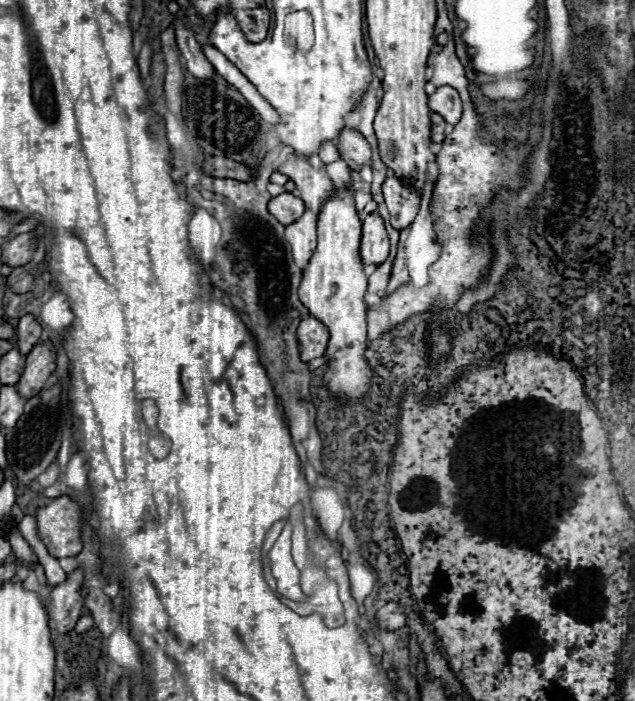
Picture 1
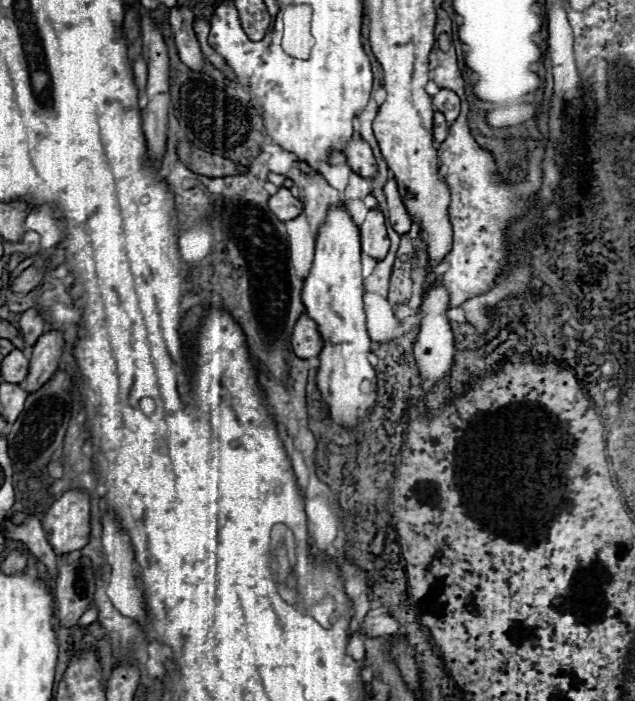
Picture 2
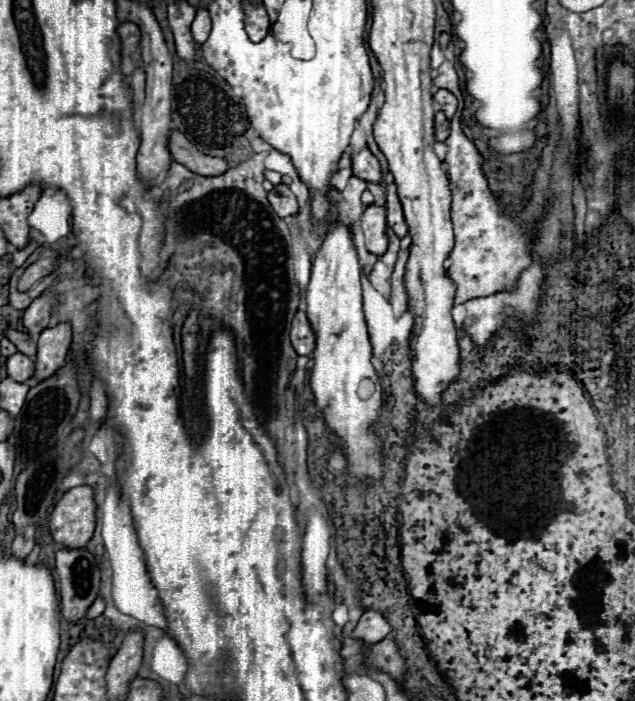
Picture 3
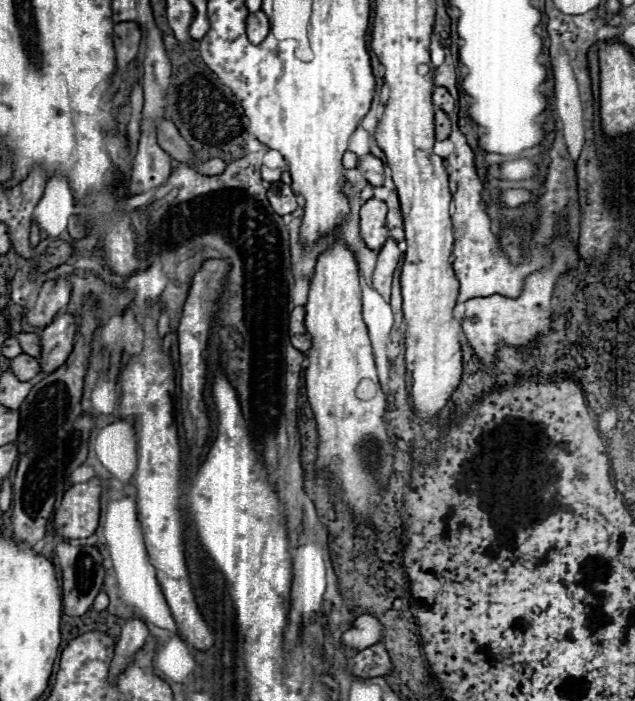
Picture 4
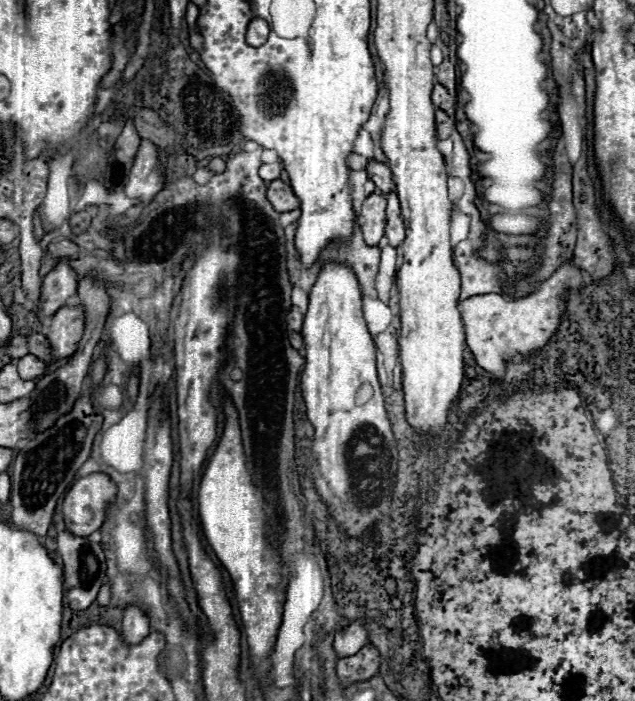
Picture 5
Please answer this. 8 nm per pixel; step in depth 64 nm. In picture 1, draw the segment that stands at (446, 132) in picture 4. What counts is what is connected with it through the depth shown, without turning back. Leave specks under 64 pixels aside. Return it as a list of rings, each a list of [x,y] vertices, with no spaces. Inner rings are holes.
[[[432,112],[432,142],[442,142],[444,140],[444,130],[446,130],[446,122],[440,114]]]

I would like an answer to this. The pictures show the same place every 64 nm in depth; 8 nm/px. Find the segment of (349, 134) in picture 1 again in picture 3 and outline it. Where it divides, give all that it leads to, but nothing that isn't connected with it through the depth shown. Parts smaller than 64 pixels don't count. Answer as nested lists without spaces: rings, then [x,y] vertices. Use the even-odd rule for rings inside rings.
[[[362,148],[358,152],[352,154],[352,170],[358,178],[366,180],[366,182],[380,182],[382,174],[380,174],[380,164],[378,160],[372,156],[372,152],[368,148]]]

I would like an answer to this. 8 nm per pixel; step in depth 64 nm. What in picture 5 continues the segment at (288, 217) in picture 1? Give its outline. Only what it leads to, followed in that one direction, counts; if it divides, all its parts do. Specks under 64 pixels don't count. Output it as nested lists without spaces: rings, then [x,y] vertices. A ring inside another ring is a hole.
[[[272,180],[268,186],[268,200],[272,202],[276,212],[290,212],[300,206],[300,200],[294,196],[290,184],[284,184],[282,180]]]

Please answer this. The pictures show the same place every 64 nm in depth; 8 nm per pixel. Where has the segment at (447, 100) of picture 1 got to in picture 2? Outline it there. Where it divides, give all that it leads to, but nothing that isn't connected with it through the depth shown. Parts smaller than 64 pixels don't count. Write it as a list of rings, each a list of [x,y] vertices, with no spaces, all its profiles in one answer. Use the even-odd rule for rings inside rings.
[[[442,88],[436,96],[432,96],[432,104],[438,112],[442,112],[446,116],[448,122],[454,122],[460,114],[460,98],[456,96],[454,90]]]

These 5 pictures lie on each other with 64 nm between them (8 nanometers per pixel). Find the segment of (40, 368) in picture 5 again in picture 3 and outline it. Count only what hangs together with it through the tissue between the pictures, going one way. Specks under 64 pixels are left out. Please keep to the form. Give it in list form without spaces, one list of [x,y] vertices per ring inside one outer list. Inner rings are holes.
[[[20,352],[8,356],[8,360],[6,360],[8,378],[12,378],[16,382],[26,382],[32,376],[32,372],[34,372],[34,362],[28,356],[24,356]]]

